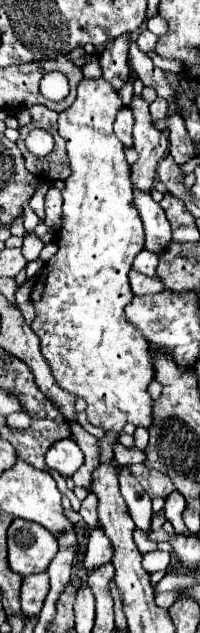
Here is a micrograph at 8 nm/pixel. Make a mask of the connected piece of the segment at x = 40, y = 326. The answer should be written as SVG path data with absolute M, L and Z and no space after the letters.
M102 77L82 79L76 101L58 117L58 133L66 141L72 175L64 181L66 187L62 191L64 215L62 227L56 233L60 249L44 265L40 279L36 279L30 293L30 301L36 309L32 331L40 337L40 351L54 373L54 381L70 395L86 401L86 417L92 425L116 433L120 433L126 423L144 429L152 425L152 399L148 395L148 385L154 379L148 341L124 315L124 307L134 297L128 283L128 271L134 257L144 249L144 227L132 201L130 167L124 159L124 147L112 129L122 107L118 91Z

